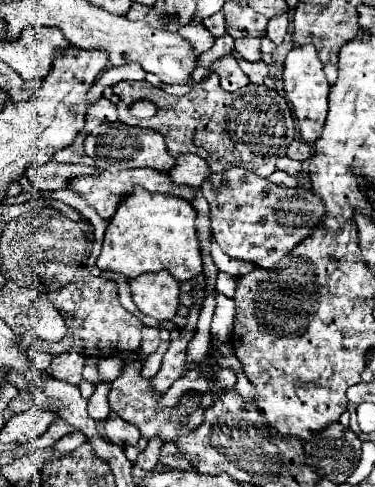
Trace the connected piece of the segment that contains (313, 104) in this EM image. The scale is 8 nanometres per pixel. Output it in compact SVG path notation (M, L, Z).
M303 45L297 49L291 49L285 59L285 73L283 73L283 83L285 83L285 97L289 99L293 113L297 115L299 121L299 133L303 141L311 143L321 137L321 129L325 125L327 117L327 95L329 95L329 85L323 73L323 65L317 57L317 51L313 45Z

